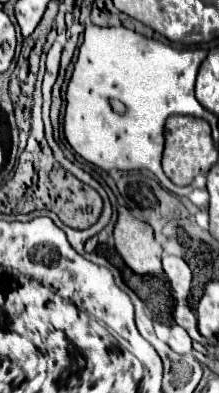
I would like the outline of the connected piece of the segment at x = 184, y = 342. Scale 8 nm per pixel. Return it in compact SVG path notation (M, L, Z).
M176 324L176 326L172 326L172 334L170 334L170 340L168 340L168 346L178 354L188 354L192 350L192 340L186 334L186 330Z

